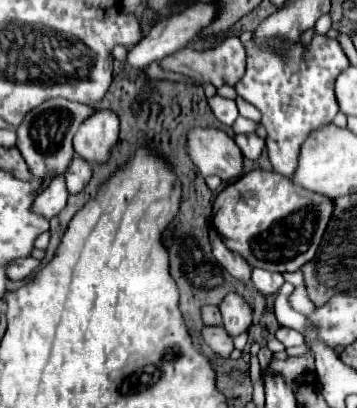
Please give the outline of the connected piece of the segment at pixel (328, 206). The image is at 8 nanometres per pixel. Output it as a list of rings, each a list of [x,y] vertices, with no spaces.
[[[250,171],[242,175],[240,179],[226,185],[214,199],[212,205],[212,227],[222,237],[224,245],[230,251],[236,251],[242,255],[252,267],[268,269],[268,271],[298,271],[308,259],[316,255],[316,249],[320,245],[322,233],[328,225],[328,219],[332,217],[332,199],[304,191],[296,187],[288,177],[282,177],[274,171]]]

